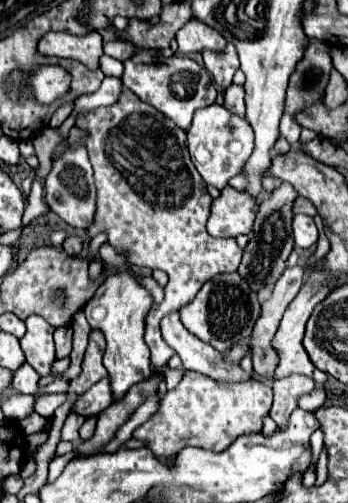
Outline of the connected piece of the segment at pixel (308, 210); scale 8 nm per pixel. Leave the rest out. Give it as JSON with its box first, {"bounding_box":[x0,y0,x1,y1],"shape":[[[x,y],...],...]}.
{"bounding_box":[294,198,316,216],"shape":[[[302,198],[298,202],[294,202],[294,214],[308,214],[308,216],[316,216],[316,208],[314,204],[310,204],[310,200]]]}

